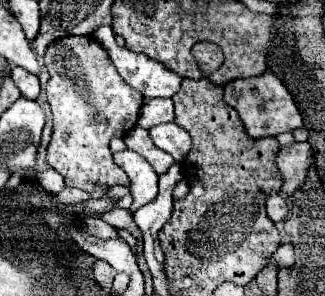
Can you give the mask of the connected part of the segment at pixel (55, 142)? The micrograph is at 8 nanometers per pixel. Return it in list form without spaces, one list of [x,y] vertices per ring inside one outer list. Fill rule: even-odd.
[[[64,36],[62,40],[54,40],[46,48],[44,66],[50,72],[46,94],[48,94],[50,110],[54,116],[54,132],[52,132],[52,140],[50,140],[48,156],[46,156],[48,164],[64,176],[66,186],[82,188],[86,192],[90,192],[96,184],[128,186],[130,180],[126,172],[114,164],[108,142],[114,136],[124,136],[126,132],[130,132],[130,128],[136,126],[140,108],[144,104],[142,94],[120,78],[106,50],[92,36]]]

